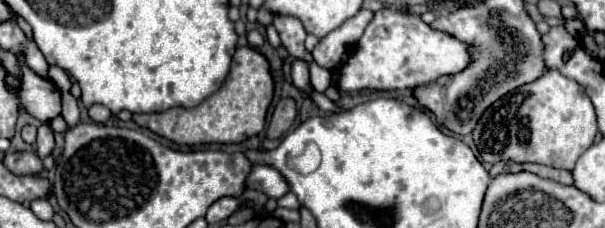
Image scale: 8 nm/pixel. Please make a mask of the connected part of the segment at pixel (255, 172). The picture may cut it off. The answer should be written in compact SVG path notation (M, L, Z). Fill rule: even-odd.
M253 166L247 186L265 192L271 198L283 198L291 190L287 180L283 180L283 174L271 166Z

